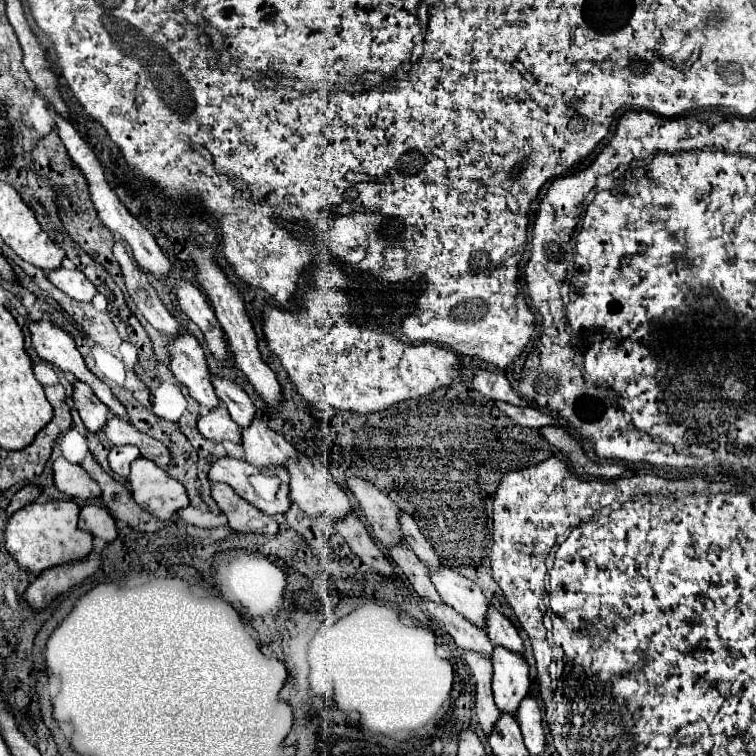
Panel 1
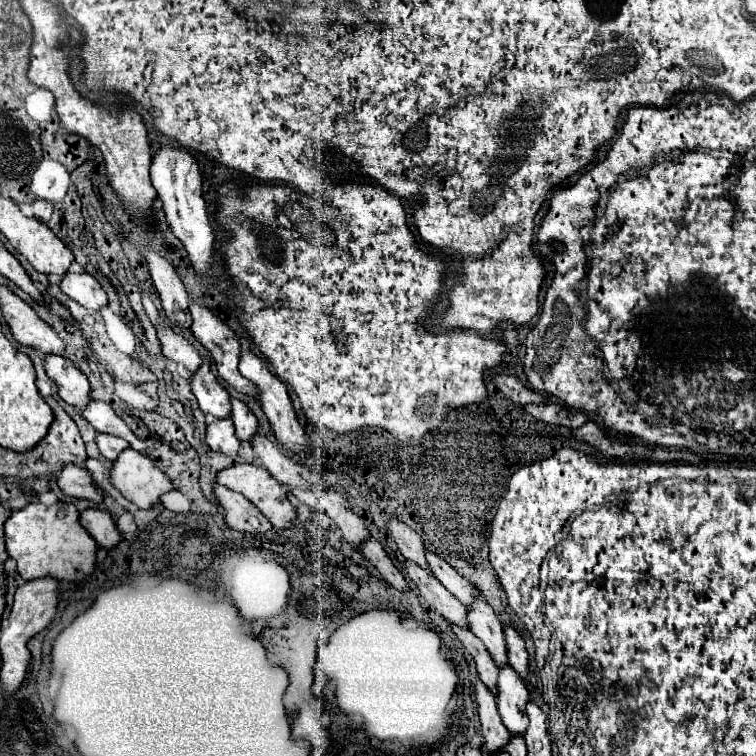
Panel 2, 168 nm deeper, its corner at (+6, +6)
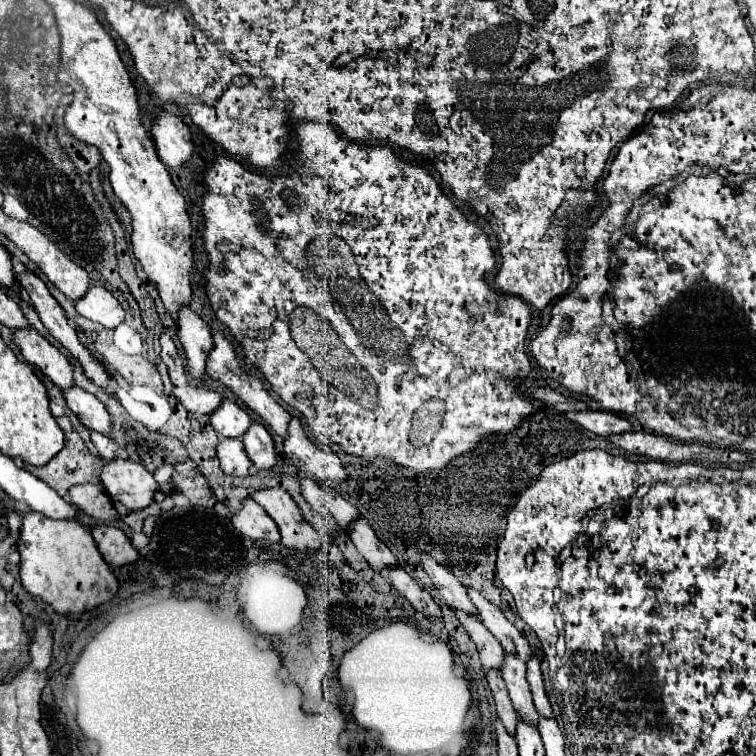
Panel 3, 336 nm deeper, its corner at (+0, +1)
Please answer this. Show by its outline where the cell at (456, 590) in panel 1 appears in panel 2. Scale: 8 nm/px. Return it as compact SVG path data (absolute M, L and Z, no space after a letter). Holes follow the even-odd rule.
M481 594L473 596L473 604L467 606L469 630L487 646L495 664L507 664L507 648L503 638L503 624L497 620L493 608Z

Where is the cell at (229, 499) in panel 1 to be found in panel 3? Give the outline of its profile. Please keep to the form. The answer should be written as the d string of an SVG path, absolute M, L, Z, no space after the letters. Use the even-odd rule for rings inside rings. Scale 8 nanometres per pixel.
M251 499L243 503L243 509L237 515L233 515L231 523L235 525L235 529L239 529L251 539L267 539L273 543L279 543L281 539L275 521Z

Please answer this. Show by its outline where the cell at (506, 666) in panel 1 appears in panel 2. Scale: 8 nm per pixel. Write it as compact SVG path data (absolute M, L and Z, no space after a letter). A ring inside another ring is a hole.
M505 664L499 668L497 680L497 710L511 734L525 734L529 718L525 716L525 704L529 700L529 690L523 678Z

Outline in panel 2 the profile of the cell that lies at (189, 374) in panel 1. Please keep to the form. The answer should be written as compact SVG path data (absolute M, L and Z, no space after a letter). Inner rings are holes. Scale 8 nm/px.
M203 360L201 366L189 376L191 392L195 394L199 408L205 414L211 414L215 418L225 418L231 412L229 394L227 390L217 382L213 372L209 370L209 360Z

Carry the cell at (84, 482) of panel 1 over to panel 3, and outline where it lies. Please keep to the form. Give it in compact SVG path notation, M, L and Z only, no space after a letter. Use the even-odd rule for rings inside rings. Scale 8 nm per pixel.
M83 483L83 485L71 487L69 497L71 497L73 505L77 505L81 511L91 515L93 519L107 521L107 523L119 519L117 511L113 509L111 499L103 491L103 487L97 483Z

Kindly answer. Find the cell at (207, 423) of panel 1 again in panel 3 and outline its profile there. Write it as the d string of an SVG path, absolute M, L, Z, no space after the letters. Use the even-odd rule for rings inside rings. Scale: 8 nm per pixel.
M221 439L217 445L217 457L221 461L223 473L231 477L245 477L249 475L251 459L247 457L241 439Z

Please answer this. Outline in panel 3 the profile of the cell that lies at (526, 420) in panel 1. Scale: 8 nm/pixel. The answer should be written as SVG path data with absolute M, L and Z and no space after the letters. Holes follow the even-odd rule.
M589 409L589 411L579 411L579 413L567 413L565 417L573 423L581 425L583 429L589 429L589 431L603 435L603 437L633 431L633 425L629 423L629 419L615 415L611 411L605 411L605 409L599 409L599 411Z

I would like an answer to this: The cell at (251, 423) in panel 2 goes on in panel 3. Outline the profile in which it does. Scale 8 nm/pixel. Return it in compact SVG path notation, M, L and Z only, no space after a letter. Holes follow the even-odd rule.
M253 423L249 433L245 433L241 441L245 443L245 451L259 471L269 471L277 463L273 439L263 425Z

